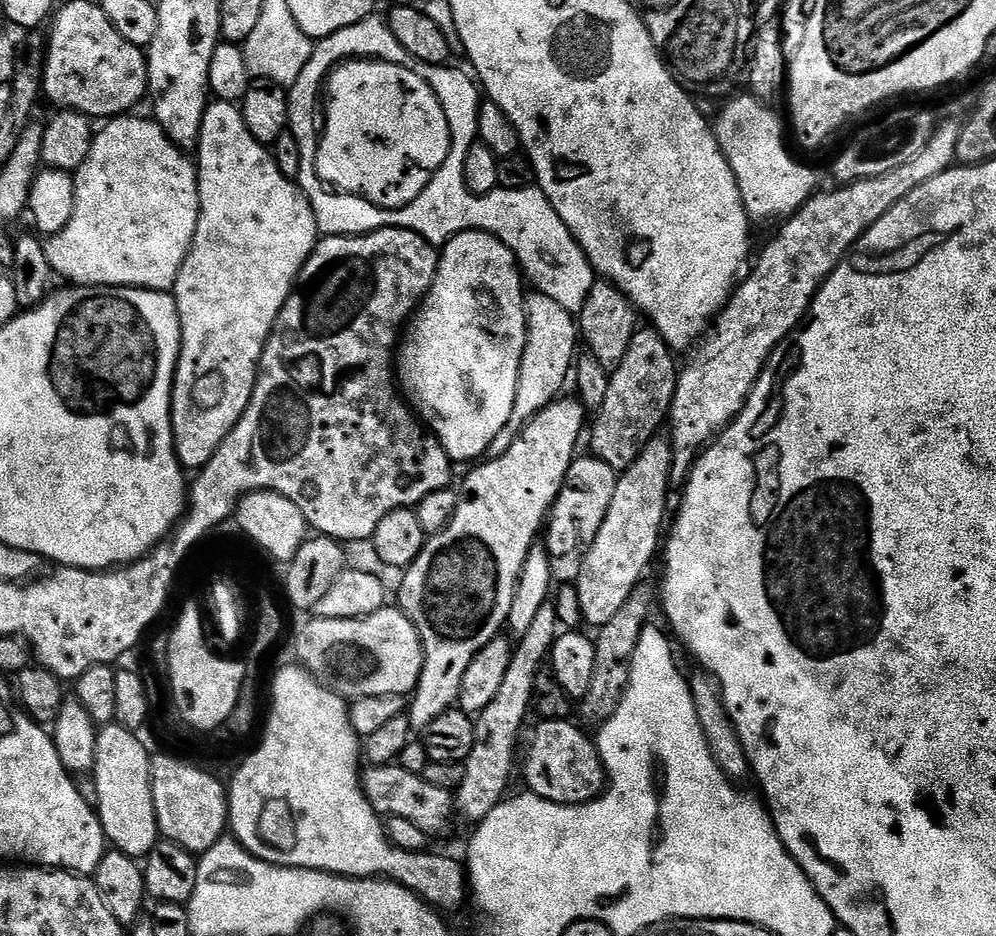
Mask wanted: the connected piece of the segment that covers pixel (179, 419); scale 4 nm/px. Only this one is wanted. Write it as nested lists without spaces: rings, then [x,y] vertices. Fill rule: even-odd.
[[[225,100],[209,103],[202,118],[199,152],[200,160],[198,159],[196,170],[198,198],[200,199],[198,226],[194,234],[192,249],[188,251],[188,257],[182,262],[182,270],[178,274],[174,289],[176,309],[180,315],[180,359],[176,361],[176,379],[172,381],[172,439],[176,441],[176,456],[181,465],[188,470],[205,468],[212,455],[218,450],[220,443],[227,438],[230,430],[234,430],[234,426],[242,418],[256,385],[260,355],[264,352],[268,336],[272,333],[272,327],[276,325],[280,311],[284,309],[284,303],[287,302],[288,297],[294,291],[297,276],[300,275],[300,271],[302,271],[309,256],[315,252],[318,243],[316,215],[312,209],[312,204],[304,195],[304,189],[296,180],[287,180],[282,174],[282,170],[278,170],[276,159],[271,154],[266,155],[265,145],[257,143],[255,138],[249,135],[243,114],[237,105]]]

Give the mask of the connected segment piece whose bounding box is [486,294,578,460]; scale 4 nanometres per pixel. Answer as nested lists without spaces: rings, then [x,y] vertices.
[[[533,295],[525,303],[524,313],[528,316],[528,337],[524,351],[520,353],[520,373],[518,374],[518,390],[512,397],[512,409],[510,410],[510,422],[498,430],[494,442],[490,442],[486,456],[487,459],[502,458],[510,446],[520,436],[520,431],[528,425],[540,413],[540,411],[552,403],[561,395],[560,387],[569,383],[570,373],[574,368],[576,352],[576,340],[578,344],[578,332],[575,327],[556,328],[556,323],[566,316],[562,306],[546,296]]]

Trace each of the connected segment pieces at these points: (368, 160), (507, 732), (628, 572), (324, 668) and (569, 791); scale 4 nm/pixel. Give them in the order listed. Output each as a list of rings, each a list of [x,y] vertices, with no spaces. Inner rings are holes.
[[[353,58],[341,63],[336,69],[334,78],[322,78],[322,84],[326,88],[326,94],[322,94],[326,96],[326,102],[324,102],[324,108],[322,108],[322,116],[318,120],[318,126],[314,124],[314,142],[316,144],[314,144],[314,152],[312,152],[312,172],[316,176],[316,182],[320,186],[335,186],[341,193],[348,193],[350,195],[360,196],[363,199],[368,199],[380,208],[399,209],[406,207],[407,204],[410,204],[410,196],[404,190],[418,188],[418,184],[414,184],[414,182],[408,182],[412,186],[408,186],[404,182],[398,182],[400,176],[404,180],[404,176],[412,172],[412,170],[406,170],[406,168],[414,164],[414,174],[424,174],[424,178],[426,178],[428,184],[435,172],[445,162],[448,151],[450,150],[450,126],[446,122],[446,114],[442,110],[442,106],[438,102],[434,90],[430,90],[430,86],[426,86],[426,82],[422,78],[418,78],[418,74],[414,74],[410,68],[387,64],[385,60],[370,60],[367,58]]]
[[[547,602],[535,615],[527,633],[514,644],[510,670],[506,670],[506,679],[503,680],[498,695],[494,697],[494,702],[490,702],[490,706],[486,706],[486,710],[482,710],[479,716],[475,717],[474,750],[470,750],[470,754],[462,762],[464,777],[454,793],[455,811],[459,815],[461,812],[466,819],[472,820],[471,822],[486,818],[486,814],[490,814],[490,810],[494,810],[494,806],[498,806],[509,791],[507,788],[508,779],[512,776],[512,763],[515,760],[517,763],[518,760],[516,739],[524,728],[524,719],[528,712],[530,716],[536,676],[540,669],[545,667],[557,635],[556,605]]]
[[[657,438],[652,440],[642,450],[642,454],[638,454],[638,458],[631,464],[630,467],[623,469],[619,473],[619,480],[617,482],[617,489],[614,492],[614,498],[611,499],[610,508],[606,512],[605,521],[602,522],[601,529],[598,530],[597,537],[594,538],[593,544],[590,545],[583,553],[584,561],[580,564],[580,577],[577,578],[574,584],[574,590],[578,594],[578,600],[581,601],[581,614],[583,616],[583,623],[585,625],[593,624],[593,629],[600,629],[606,622],[610,622],[610,618],[614,618],[614,614],[618,614],[618,610],[622,610],[622,606],[626,606],[626,598],[630,598],[630,594],[639,586],[645,579],[644,571],[652,564],[652,559],[657,559],[658,549],[662,544],[662,536],[660,540],[660,527],[664,524],[664,515],[668,512],[668,484],[672,480],[672,442],[668,438]]]
[[[385,606],[366,618],[339,620],[330,618],[321,620],[312,618],[309,624],[300,628],[296,636],[296,656],[299,667],[312,675],[313,680],[324,685],[336,696],[344,697],[351,702],[358,698],[378,698],[379,696],[407,697],[415,692],[416,683],[422,674],[424,665],[424,647],[420,641],[418,630],[410,618],[401,612],[399,607]]]
[[[571,719],[540,720],[528,740],[528,749],[522,752],[527,791],[555,804],[585,804],[606,788],[604,763],[600,761],[595,739],[572,723]]]

